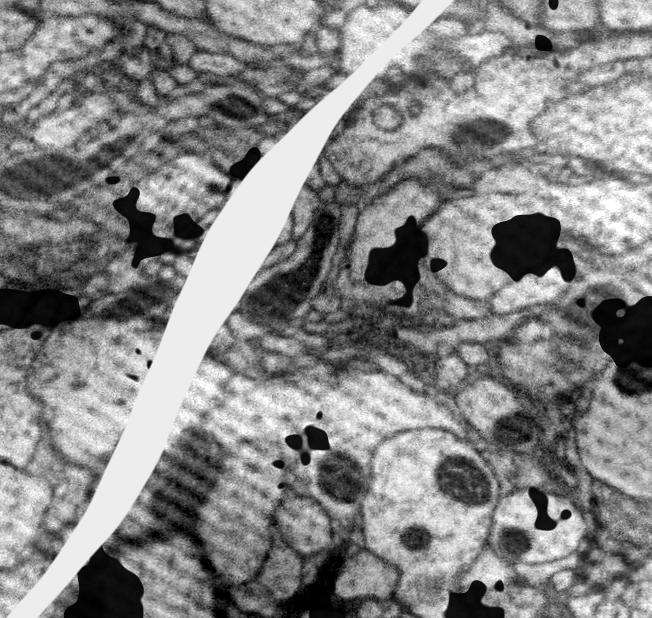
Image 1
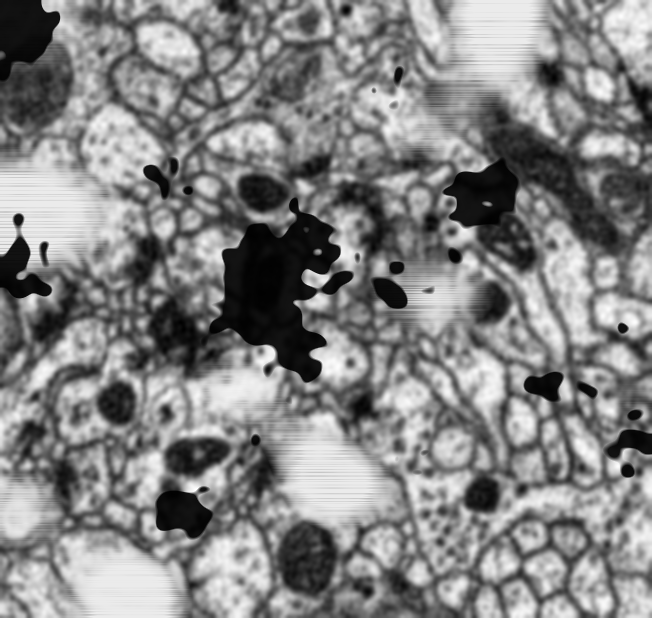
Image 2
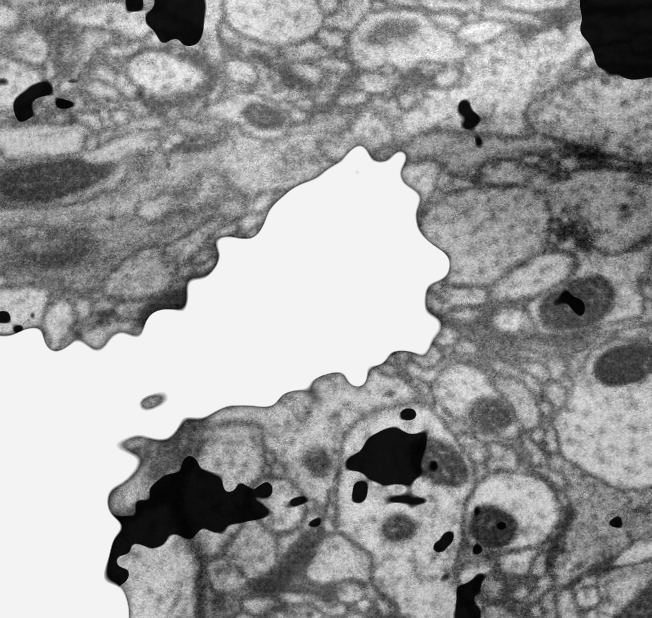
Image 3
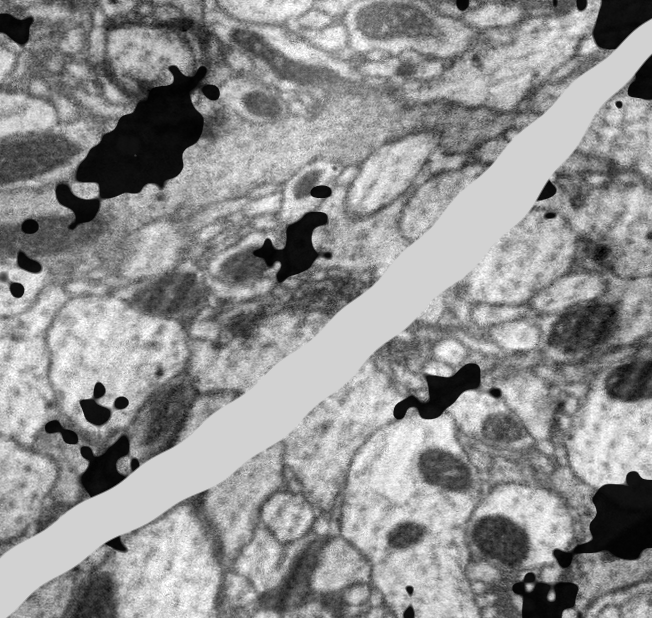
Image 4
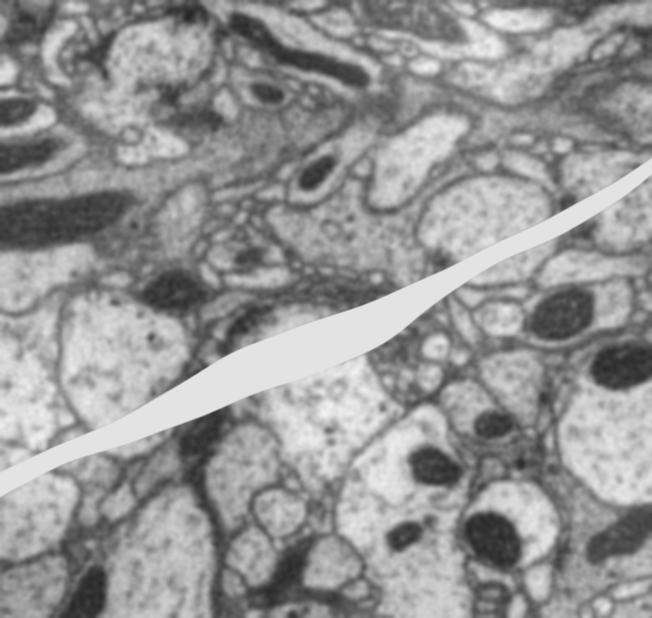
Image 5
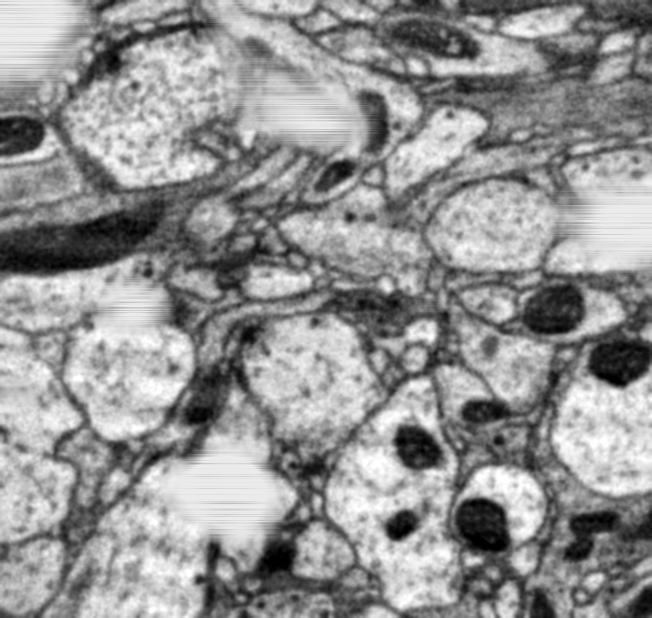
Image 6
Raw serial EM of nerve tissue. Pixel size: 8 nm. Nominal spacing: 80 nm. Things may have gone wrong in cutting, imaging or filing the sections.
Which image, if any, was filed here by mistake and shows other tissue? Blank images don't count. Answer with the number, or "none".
2

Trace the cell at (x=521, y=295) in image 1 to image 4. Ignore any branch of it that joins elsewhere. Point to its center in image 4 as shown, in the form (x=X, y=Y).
(x=580, y=286)

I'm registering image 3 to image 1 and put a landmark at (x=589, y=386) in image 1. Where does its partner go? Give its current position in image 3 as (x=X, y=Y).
(x=573, y=375)

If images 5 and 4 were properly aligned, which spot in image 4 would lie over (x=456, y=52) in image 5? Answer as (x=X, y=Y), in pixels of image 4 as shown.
(x=453, y=54)

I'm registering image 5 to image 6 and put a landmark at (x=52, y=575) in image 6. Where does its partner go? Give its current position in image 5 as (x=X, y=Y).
(x=58, y=586)

